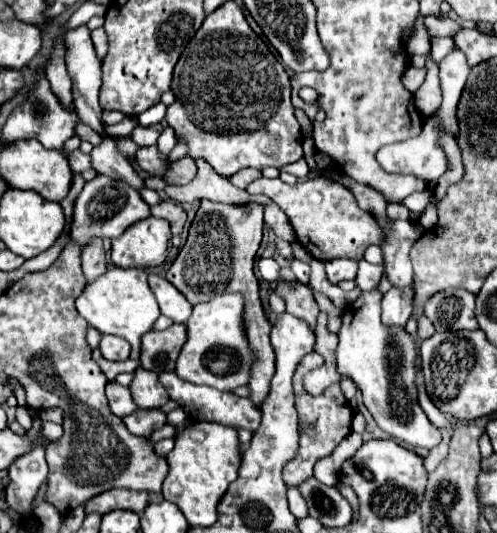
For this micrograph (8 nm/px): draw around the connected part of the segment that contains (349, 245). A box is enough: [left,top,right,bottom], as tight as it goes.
[247,178,383,262]

